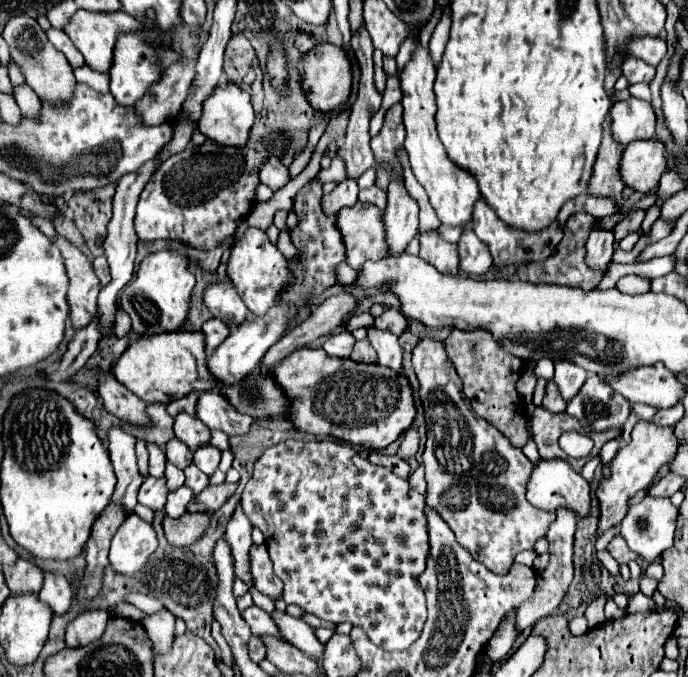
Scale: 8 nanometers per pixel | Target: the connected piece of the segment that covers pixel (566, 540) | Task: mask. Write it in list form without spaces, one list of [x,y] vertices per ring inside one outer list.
[[[561,508],[557,512],[557,520],[549,526],[547,532],[547,540],[549,540],[549,554],[551,554],[551,562],[549,566],[537,576],[537,588],[533,592],[531,598],[527,598],[523,604],[519,604],[519,608],[515,608],[513,620],[515,620],[515,628],[517,632],[523,632],[525,626],[533,626],[537,620],[547,618],[549,614],[555,612],[555,608],[559,606],[561,598],[565,596],[571,580],[573,580],[573,534],[575,534],[575,512]]]

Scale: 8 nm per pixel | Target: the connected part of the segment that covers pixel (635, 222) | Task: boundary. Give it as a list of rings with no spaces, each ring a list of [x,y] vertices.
[[[633,210],[629,216],[625,216],[617,226],[614,227],[614,246],[618,246],[620,241],[633,230],[641,228],[641,222],[645,218],[645,210]]]

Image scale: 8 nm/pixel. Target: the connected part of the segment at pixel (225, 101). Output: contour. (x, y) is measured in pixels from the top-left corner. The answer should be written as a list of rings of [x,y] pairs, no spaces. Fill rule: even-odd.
[[[227,82],[223,86],[215,86],[213,96],[209,96],[203,102],[203,116],[199,118],[197,128],[213,142],[225,144],[225,146],[243,146],[249,138],[249,128],[255,120],[255,112],[251,106],[251,98],[245,90],[241,90],[237,84]]]

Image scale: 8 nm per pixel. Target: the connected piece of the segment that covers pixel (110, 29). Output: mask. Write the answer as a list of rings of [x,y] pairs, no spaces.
[[[77,10],[77,14],[71,18],[71,22],[65,26],[67,36],[73,40],[73,44],[77,46],[77,50],[83,54],[85,62],[89,68],[95,68],[95,72],[109,72],[111,64],[113,64],[113,50],[117,44],[117,36],[119,34],[127,34],[127,32],[141,32],[143,26],[139,20],[135,20],[133,16],[125,14],[125,12],[85,12],[85,10]]]

